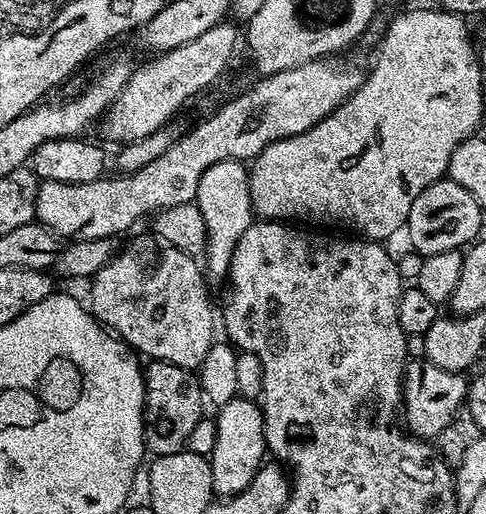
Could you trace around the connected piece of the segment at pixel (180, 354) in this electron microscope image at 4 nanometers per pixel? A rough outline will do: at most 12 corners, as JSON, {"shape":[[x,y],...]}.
{"shape":[[125,242],[88,308],[143,358],[197,370],[216,340],[195,258]]}

